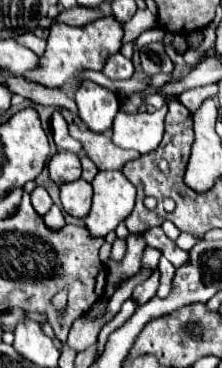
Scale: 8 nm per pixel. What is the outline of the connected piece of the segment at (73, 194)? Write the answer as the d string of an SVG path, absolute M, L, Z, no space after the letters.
M74 180L60 186L60 200L62 208L76 218L84 218L90 212L92 204L92 184L86 180Z

